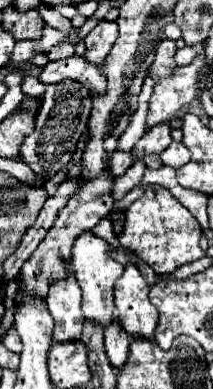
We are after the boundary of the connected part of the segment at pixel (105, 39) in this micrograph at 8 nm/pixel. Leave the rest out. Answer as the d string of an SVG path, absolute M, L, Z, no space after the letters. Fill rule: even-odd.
M98 22L98 26L84 38L86 62L90 62L92 66L100 66L108 56L110 48L114 46L116 38L118 38L116 22Z

